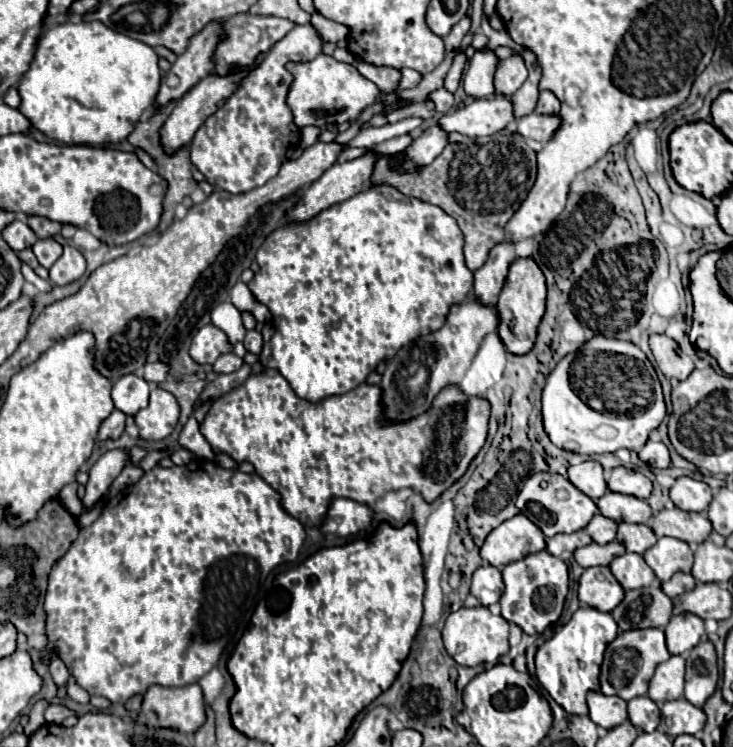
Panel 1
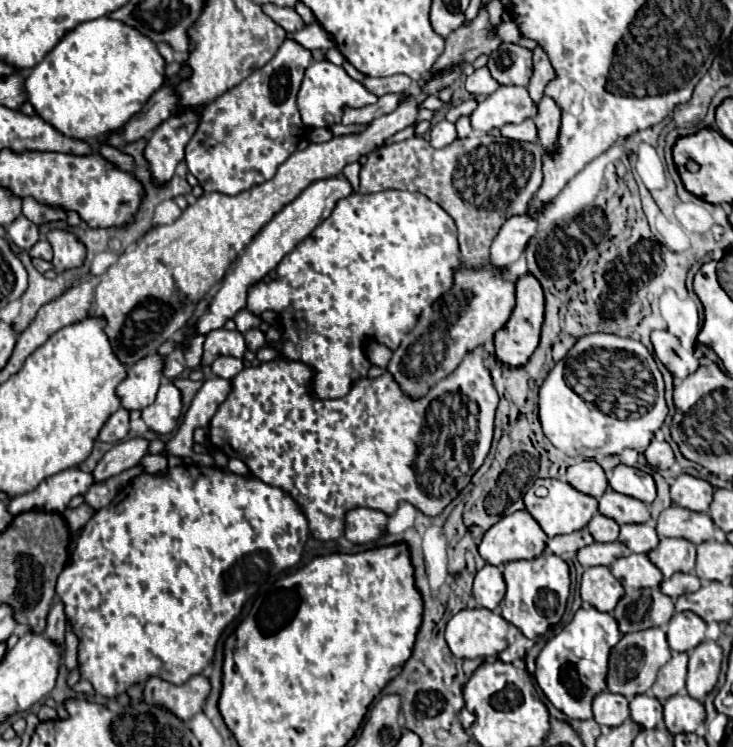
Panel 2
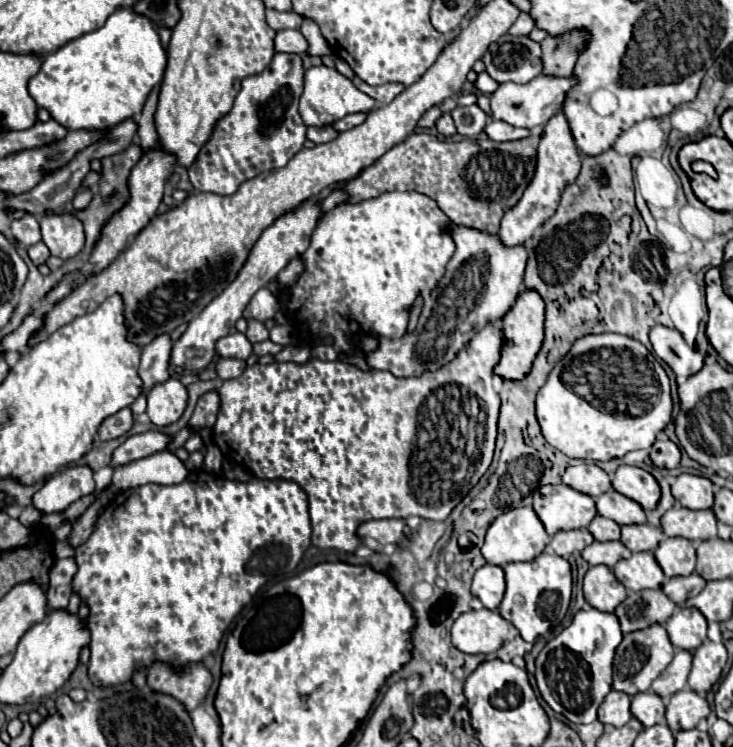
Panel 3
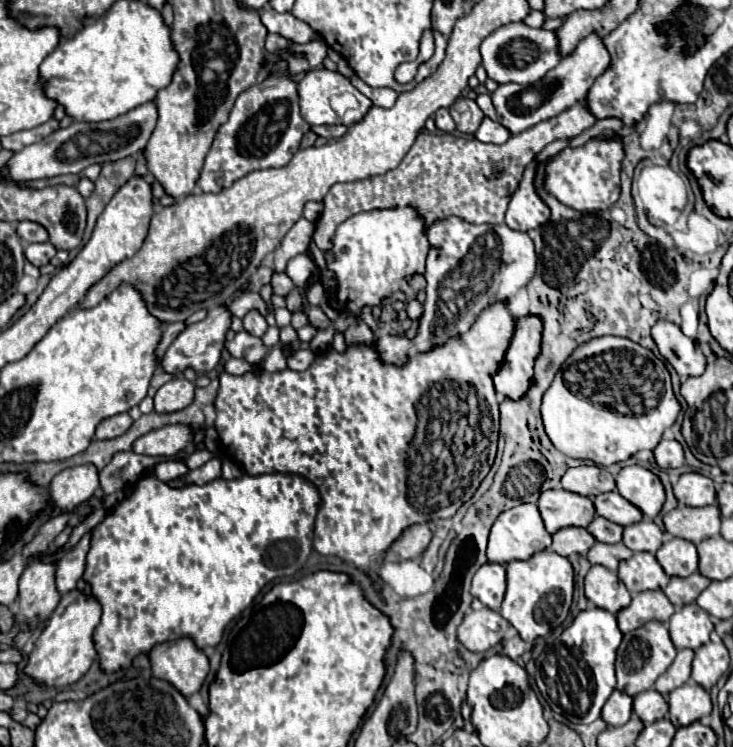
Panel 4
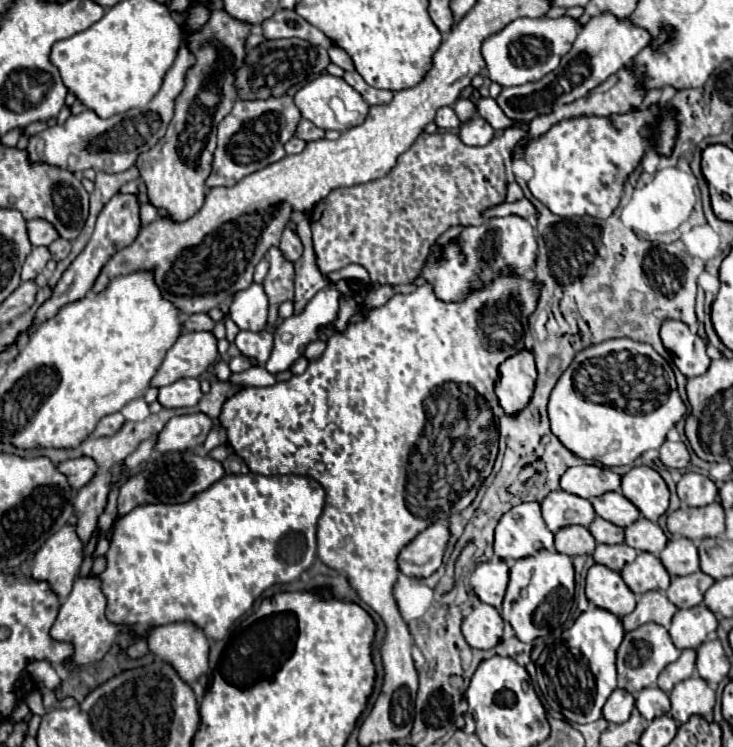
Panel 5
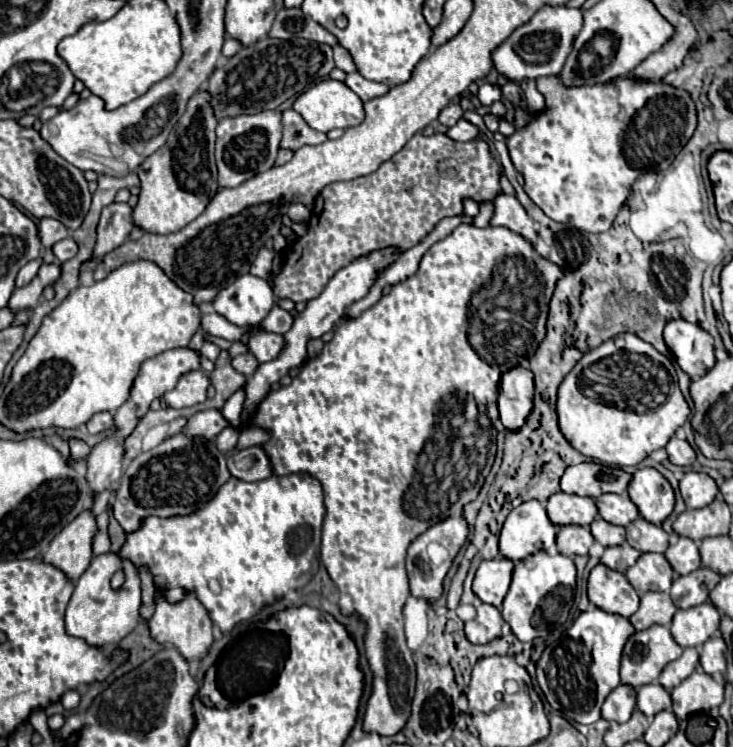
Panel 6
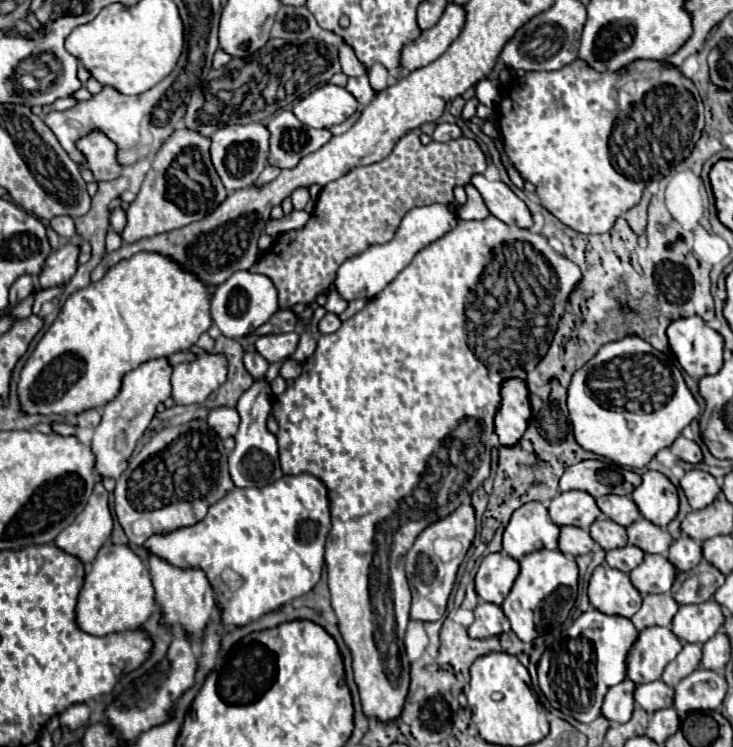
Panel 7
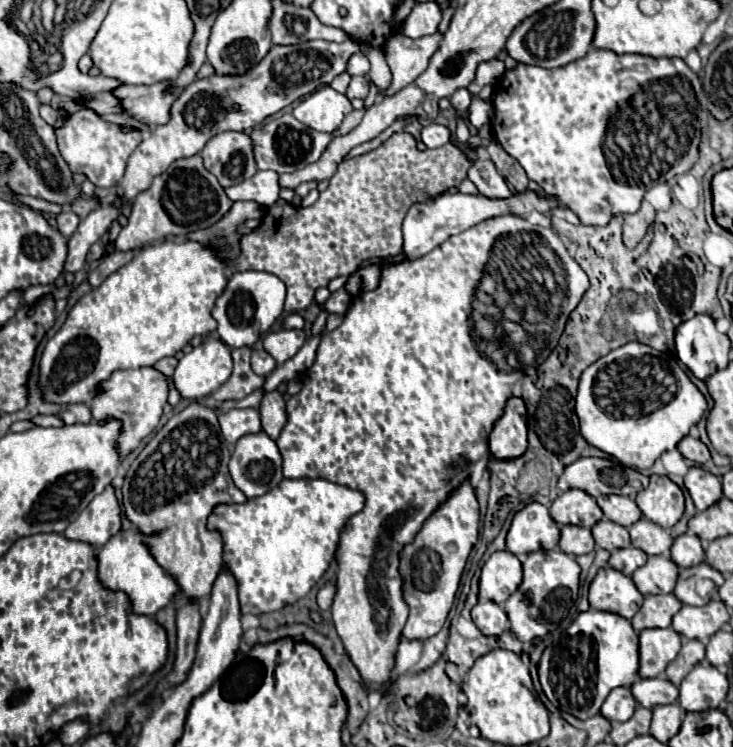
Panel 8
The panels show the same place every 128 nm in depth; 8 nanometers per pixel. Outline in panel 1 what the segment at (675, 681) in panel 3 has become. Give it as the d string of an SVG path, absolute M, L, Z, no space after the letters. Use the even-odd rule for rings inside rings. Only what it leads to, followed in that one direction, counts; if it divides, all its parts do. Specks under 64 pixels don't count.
M672 656L656 668L654 678L650 680L648 696L660 706L668 700L684 696L684 658Z

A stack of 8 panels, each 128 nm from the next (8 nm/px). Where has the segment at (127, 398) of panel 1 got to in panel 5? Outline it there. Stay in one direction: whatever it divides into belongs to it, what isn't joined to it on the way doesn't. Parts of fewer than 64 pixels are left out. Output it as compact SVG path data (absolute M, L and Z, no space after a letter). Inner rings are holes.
M202 312L202 314L192 314L188 320L182 322L184 330L194 330L194 332L212 332L214 330L214 320Z

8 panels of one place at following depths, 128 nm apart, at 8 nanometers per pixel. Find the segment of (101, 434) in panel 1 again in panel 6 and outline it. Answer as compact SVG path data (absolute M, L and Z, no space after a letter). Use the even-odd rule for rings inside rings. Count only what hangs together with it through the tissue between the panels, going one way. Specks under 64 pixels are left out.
M98 412L98 414L94 414L88 420L88 424L86 424L86 428L88 428L90 434L98 434L102 430L108 430L110 426L112 426L112 414L110 412Z

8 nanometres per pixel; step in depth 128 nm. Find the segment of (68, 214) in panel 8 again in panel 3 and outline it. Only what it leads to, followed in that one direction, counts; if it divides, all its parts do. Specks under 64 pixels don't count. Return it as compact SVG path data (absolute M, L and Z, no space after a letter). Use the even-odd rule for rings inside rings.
M26 214L20 220L14 220L12 222L12 234L24 246L32 246L32 244L36 244L36 242L42 240L38 220L32 214Z

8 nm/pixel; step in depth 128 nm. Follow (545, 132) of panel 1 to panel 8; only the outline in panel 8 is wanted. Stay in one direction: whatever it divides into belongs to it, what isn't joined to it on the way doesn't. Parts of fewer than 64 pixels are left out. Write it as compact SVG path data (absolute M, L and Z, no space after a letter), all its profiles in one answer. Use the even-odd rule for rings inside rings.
M428 124L422 128L422 142L428 148L438 148L442 144L446 144L450 140L450 132L448 128L440 126L440 124Z

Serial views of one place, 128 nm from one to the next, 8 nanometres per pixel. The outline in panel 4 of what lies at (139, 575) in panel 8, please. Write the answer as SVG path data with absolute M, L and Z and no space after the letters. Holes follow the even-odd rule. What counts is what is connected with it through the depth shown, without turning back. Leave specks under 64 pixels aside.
M70 590L70 594L64 594L40 632L34 652L26 660L26 672L48 686L70 686L78 682L98 656L94 648L94 630L100 622L100 616L102 606L94 596L88 596L82 590Z

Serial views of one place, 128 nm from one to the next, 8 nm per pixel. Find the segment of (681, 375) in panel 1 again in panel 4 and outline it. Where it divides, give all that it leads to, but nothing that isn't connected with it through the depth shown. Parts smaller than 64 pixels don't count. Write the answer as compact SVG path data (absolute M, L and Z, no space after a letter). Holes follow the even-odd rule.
M658 320L652 328L652 338L658 344L660 354L674 366L680 378L700 376L706 368L706 358L700 346L684 336L680 326L668 320Z

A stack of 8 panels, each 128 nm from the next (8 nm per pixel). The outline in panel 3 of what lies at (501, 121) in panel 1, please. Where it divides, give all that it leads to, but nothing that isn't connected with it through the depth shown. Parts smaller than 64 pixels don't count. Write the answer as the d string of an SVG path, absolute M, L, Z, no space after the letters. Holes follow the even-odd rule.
M540 74L528 84L516 84L516 82L500 84L498 90L490 96L492 118L508 122L516 128L528 128L528 130L534 130L536 126L544 126L554 114L562 112L562 98L566 98L566 90L570 90L570 86L574 86L574 74L566 78Z

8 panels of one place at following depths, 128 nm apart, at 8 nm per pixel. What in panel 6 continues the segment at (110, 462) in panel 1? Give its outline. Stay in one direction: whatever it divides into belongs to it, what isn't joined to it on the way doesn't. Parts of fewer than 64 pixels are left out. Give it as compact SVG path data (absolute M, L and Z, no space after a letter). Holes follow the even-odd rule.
M202 410L196 412L188 424L186 424L186 434L188 436L204 436L204 438L216 438L226 426L232 426L220 410Z

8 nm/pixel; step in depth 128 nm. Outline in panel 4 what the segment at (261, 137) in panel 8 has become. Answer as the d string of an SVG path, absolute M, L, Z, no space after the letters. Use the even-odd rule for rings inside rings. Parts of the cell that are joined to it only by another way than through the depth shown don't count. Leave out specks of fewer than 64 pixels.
M312 126L310 130L322 138L340 138L346 132L346 126Z

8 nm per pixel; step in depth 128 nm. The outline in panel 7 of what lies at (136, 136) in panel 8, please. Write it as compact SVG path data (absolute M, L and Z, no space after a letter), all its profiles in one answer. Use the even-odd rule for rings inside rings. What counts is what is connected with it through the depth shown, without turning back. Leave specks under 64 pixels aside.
M90 130L90 134L78 138L76 146L86 158L80 168L90 170L96 182L108 182L122 176L124 166L118 162L118 146L100 130Z

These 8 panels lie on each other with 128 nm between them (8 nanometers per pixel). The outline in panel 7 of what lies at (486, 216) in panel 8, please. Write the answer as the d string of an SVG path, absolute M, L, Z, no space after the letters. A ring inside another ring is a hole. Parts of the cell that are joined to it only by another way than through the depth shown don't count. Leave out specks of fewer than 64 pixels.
M434 204L434 206L420 206L410 210L404 218L402 224L396 232L396 236L382 246L370 246L366 252L346 260L340 270L338 276L334 280L338 294L350 302L356 298L372 298L378 292L382 292L410 262L412 258L424 250L426 246L430 246L432 242L436 242L438 238L442 238L444 234L448 234L454 226L458 224L458 212L456 208L450 208L446 204Z

